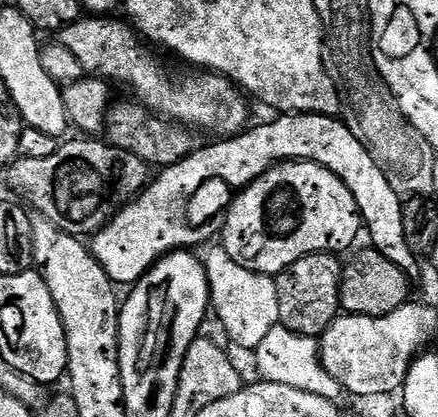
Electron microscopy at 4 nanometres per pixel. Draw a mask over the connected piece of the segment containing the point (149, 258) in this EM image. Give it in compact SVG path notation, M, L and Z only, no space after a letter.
M281 113L270 123L265 123L262 127L250 126L241 132L240 135L222 138L220 141L213 141L213 144L202 146L194 155L189 155L183 161L175 165L164 168L160 172L161 176L154 178L149 186L133 200L126 203L96 235L91 239L91 250L93 256L103 265L107 277L113 280L114 284L129 283L136 285L145 276L146 271L150 271L155 263L158 263L164 255L169 254L174 249L197 249L201 243L201 231L205 223L201 218L205 215L205 199L196 191L196 187L201 187L204 183L226 183L232 189L240 189L249 183L254 183L260 175L267 173L270 167L282 161L304 161L306 163L317 163L320 167L325 167L331 173L335 173L351 189L355 197L357 207L361 210L361 218L367 228L367 235L373 238L372 246L383 257L395 261L399 269L408 275L410 280L417 281L421 275L421 267L418 256L411 253L407 245L407 237L403 233L403 206L402 196L391 189L383 169L375 165L371 153L363 149L363 145L351 133L351 129L340 118L331 115L310 115L308 113Z

